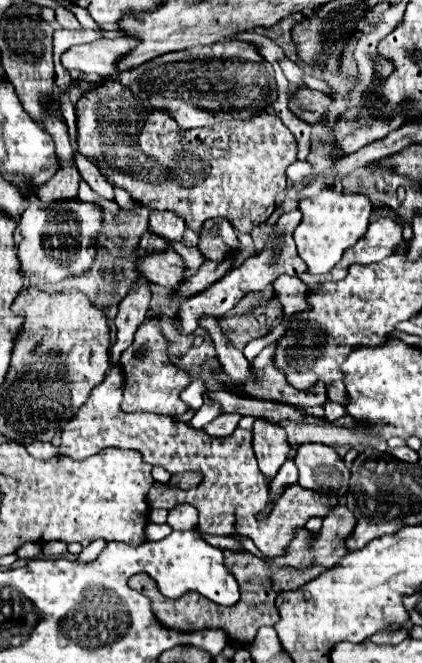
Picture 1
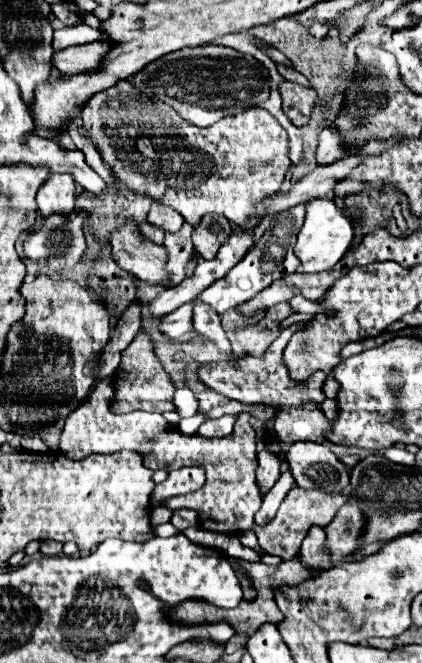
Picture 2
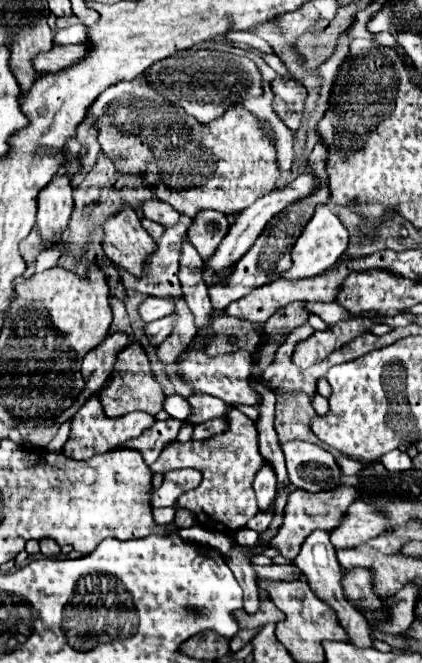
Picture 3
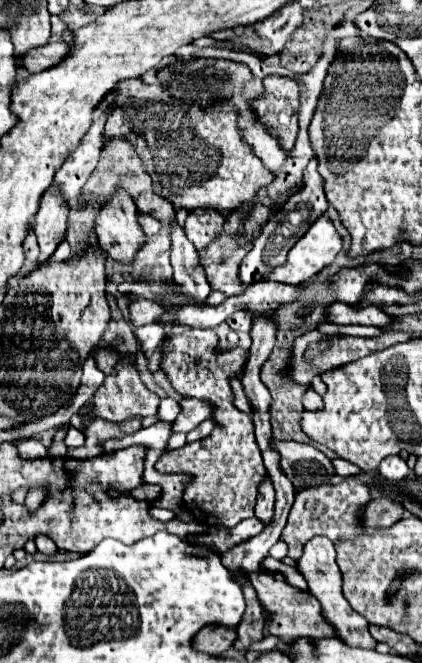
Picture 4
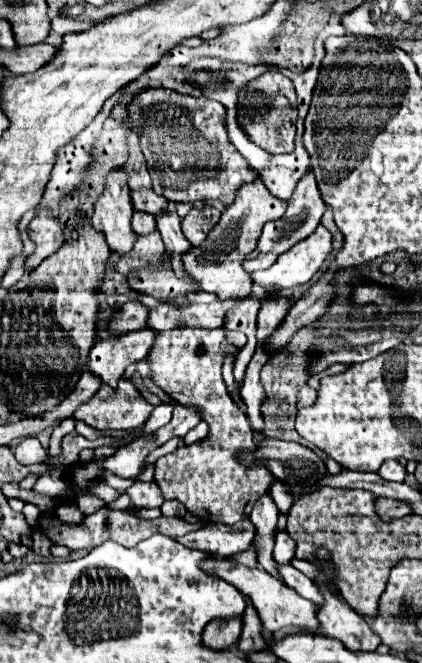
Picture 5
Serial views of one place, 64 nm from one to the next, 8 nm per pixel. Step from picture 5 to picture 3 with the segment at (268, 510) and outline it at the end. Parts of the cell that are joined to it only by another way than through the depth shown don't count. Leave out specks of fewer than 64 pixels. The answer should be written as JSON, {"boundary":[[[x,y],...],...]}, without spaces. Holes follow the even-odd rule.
{"boundary":[[[262,464],[260,472],[256,474],[254,492],[256,492],[256,498],[258,498],[260,510],[266,510],[268,504],[272,502],[274,494],[276,494],[276,474],[272,472],[272,468],[268,464]]]}

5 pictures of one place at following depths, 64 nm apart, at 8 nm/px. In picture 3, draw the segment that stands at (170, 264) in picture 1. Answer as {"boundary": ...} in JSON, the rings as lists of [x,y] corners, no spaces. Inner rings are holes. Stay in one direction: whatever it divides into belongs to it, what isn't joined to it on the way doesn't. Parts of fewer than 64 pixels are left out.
{"boundary":[[[124,206],[118,216],[114,216],[110,222],[104,226],[104,252],[106,256],[118,266],[128,270],[130,274],[142,278],[146,276],[146,260],[150,254],[156,252],[156,242],[148,236],[148,232],[140,226],[140,218],[130,206]]]}

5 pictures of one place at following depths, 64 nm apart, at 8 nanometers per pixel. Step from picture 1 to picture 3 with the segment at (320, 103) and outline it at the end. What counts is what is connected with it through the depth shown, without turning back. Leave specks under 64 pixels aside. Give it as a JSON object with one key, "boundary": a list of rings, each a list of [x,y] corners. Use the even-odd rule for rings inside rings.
{"boundary":[[[292,78],[272,80],[272,90],[276,94],[274,110],[284,120],[284,124],[296,132],[300,128],[300,120],[304,116],[304,104],[308,98],[308,90]]]}

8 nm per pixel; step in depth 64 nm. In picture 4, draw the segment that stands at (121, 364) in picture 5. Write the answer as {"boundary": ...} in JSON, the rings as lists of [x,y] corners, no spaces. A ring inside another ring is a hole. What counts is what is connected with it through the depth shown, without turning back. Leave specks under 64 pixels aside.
{"boundary":[[[152,322],[144,328],[136,328],[136,338],[142,342],[144,352],[154,352],[162,344],[164,336],[166,336],[166,324],[164,322]],[[96,350],[96,364],[100,370],[104,370],[106,374],[114,372],[114,364],[118,362],[118,354],[116,352],[108,352],[108,350]]]}

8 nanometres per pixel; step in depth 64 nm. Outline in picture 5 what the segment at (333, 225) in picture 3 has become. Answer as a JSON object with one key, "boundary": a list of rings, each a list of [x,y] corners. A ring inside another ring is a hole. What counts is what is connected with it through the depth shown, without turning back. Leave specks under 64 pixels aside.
{"boundary":[[[322,224],[302,242],[284,252],[272,268],[252,274],[252,280],[266,290],[280,286],[280,290],[294,290],[306,284],[324,264],[332,252],[332,234]]]}

